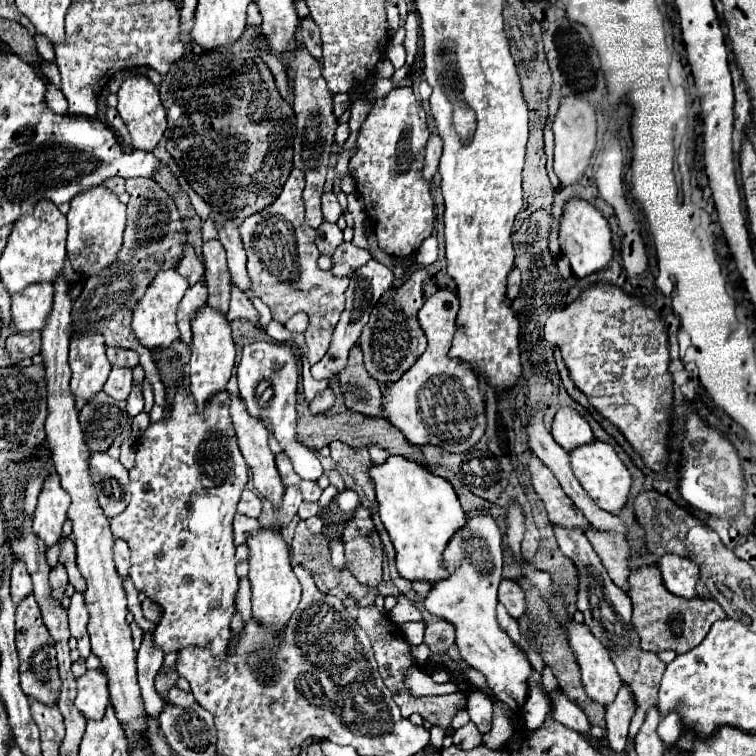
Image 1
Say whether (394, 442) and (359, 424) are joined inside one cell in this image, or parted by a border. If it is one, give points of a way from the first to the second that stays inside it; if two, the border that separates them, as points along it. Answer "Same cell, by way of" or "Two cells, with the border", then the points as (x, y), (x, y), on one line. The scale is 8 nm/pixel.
Same cell, by way of (378, 430)

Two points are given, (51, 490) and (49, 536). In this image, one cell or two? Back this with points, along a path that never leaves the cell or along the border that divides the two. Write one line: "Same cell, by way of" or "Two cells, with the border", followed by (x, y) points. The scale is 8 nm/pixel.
Same cell, by way of (47, 513)

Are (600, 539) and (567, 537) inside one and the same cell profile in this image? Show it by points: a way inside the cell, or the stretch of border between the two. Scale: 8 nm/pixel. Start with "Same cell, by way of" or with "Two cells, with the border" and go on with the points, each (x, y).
Two cells, with the border (583, 529), (592, 548), (594, 548), (600, 560), (604, 563), (608, 576), (614, 581), (616, 586), (626, 591)

